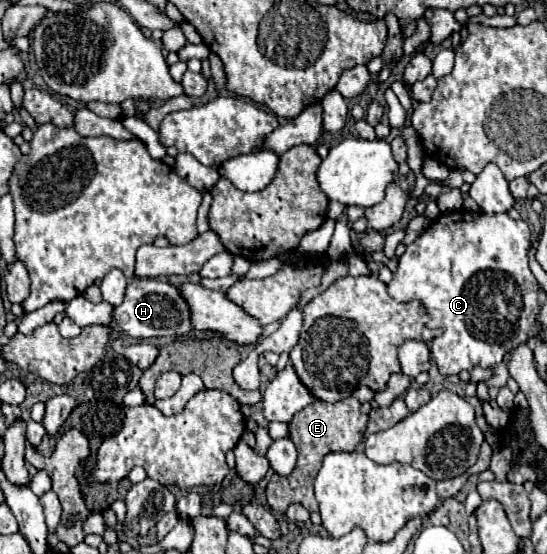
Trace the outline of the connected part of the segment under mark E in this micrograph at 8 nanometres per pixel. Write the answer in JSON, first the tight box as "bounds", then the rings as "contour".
{"bounds":[266,397,368,513],"contour":[[[346,397],[336,403],[318,399],[300,413],[296,413],[290,421],[290,439],[298,449],[298,463],[296,469],[288,476],[273,474],[266,487],[267,504],[270,505],[270,509],[274,513],[284,513],[290,503],[302,503],[310,513],[318,511],[312,483],[316,479],[324,455],[330,451],[356,451],[358,443],[364,437],[366,421],[368,415],[360,411],[360,401],[354,397]]]}

